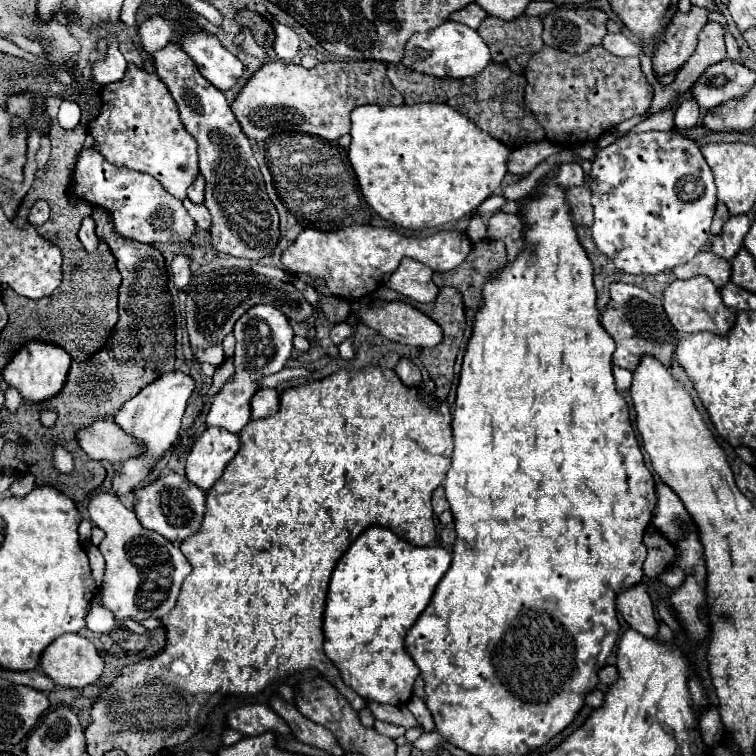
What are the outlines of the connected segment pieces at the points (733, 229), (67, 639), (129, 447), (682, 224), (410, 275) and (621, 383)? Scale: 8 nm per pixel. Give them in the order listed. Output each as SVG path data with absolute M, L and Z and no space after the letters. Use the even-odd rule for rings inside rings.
M730 216L728 222L724 224L722 232L718 236L714 236L712 240L712 252L732 260L736 256L736 252L742 248L744 236L750 230L750 220L748 216Z
M64 634L44 650L40 670L58 686L84 688L100 678L104 660L88 638L80 634Z
M100 420L78 432L80 448L92 460L122 464L144 454L144 444L124 432L114 420Z
M676 130L630 134L602 148L588 176L592 190L594 224L592 240L596 248L628 274L658 274L692 260L710 236L710 222L716 206L714 176L698 144Z
M404 258L385 285L422 304L428 304L438 296L438 286L432 282L432 270L412 258Z
M614 366L614 378L616 378L618 390L628 390L632 386L632 372L630 370Z

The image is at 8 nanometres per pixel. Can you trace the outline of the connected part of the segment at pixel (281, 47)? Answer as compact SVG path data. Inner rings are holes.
M274 22L274 32L276 32L274 50L276 50L278 58L282 58L284 62L290 62L298 54L298 46L300 46L298 34L280 22Z

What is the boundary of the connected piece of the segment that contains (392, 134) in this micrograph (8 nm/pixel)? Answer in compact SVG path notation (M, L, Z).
M402 104L402 106L358 106L352 112L350 164L356 172L366 202L384 218L411 230L436 228L446 222L470 216L494 194L506 170L510 150L490 134L478 130L466 116L444 104Z

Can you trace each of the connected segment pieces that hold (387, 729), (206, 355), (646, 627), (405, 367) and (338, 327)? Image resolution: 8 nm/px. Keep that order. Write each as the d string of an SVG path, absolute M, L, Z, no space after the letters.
M380 720L374 724L374 728L376 728L380 734L384 734L384 736L390 736L390 738L398 738L398 736L402 736L402 734L406 732L406 728L402 728L402 726L386 724L386 722L380 722Z
M216 344L216 346L210 346L206 350L200 350L196 352L196 358L200 362L208 362L208 364L214 364L214 366L220 366L224 362L224 352L222 352L222 346Z
M644 584L620 592L618 612L642 636L646 638L658 636L658 620L652 614L652 602L648 596L648 588Z
M400 360L400 364L396 366L396 374L400 376L400 380L406 386L420 386L420 382L422 382L420 370L410 360Z
M338 322L338 324L334 324L332 330L330 330L330 338L332 338L334 344L344 342L344 340L350 338L352 334L354 334L354 328L352 328L348 322Z

